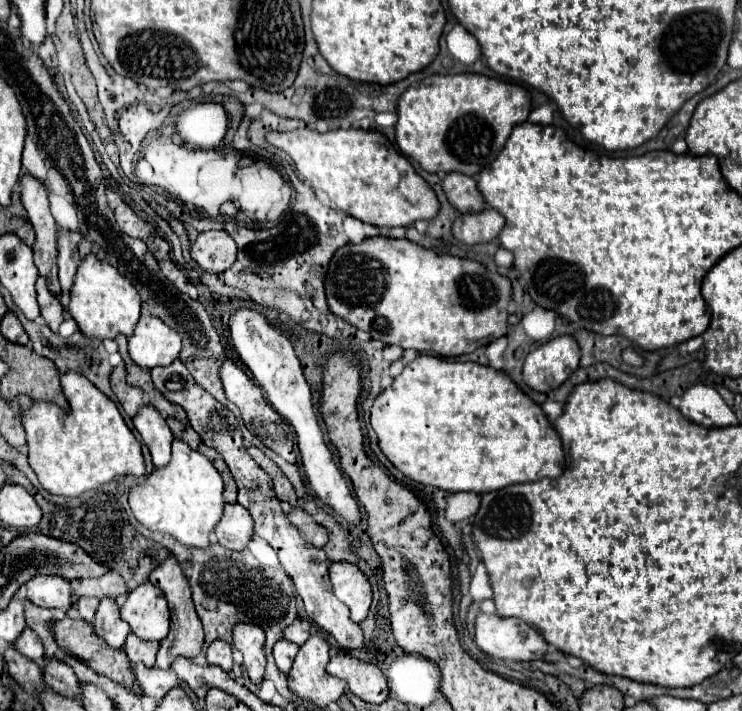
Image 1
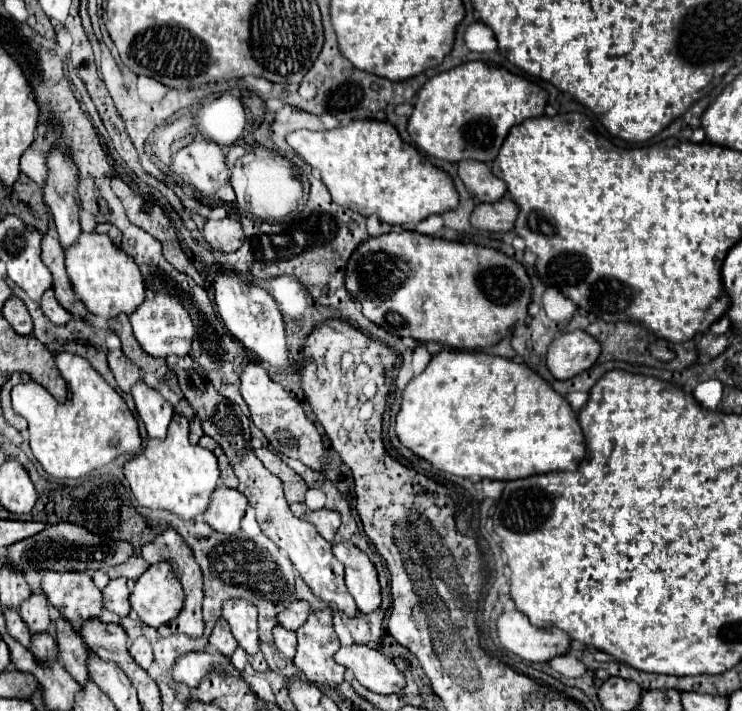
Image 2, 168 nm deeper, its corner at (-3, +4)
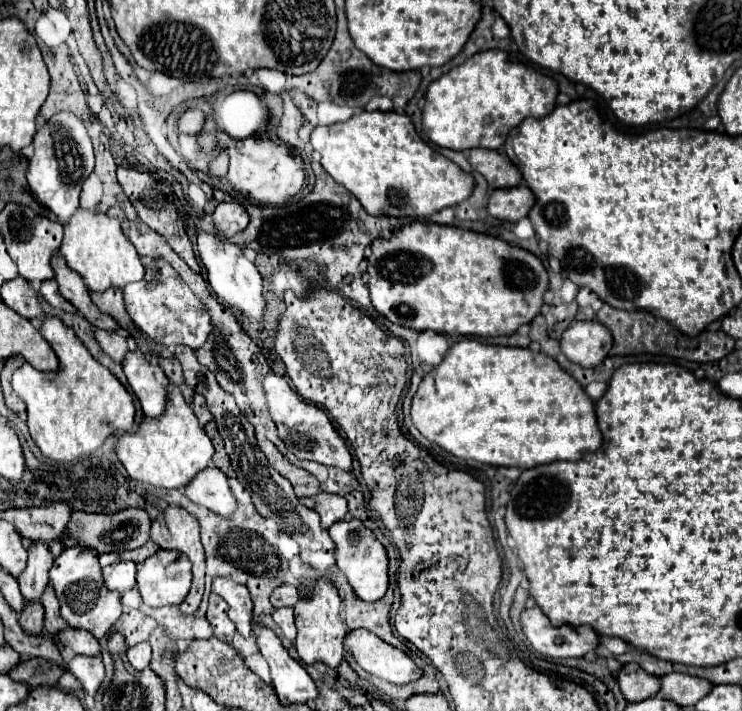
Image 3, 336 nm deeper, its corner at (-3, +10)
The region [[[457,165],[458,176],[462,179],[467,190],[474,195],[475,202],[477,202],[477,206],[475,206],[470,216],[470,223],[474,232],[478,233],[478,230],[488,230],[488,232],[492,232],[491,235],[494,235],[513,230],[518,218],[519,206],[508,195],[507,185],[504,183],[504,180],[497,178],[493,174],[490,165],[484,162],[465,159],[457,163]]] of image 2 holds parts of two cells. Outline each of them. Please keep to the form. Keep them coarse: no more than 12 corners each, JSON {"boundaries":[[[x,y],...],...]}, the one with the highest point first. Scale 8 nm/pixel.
{"boundaries":[[[465,159],[458,176],[477,203],[507,195],[490,165]],[[507,194],[477,203],[470,216],[476,233],[513,230],[519,206]]]}

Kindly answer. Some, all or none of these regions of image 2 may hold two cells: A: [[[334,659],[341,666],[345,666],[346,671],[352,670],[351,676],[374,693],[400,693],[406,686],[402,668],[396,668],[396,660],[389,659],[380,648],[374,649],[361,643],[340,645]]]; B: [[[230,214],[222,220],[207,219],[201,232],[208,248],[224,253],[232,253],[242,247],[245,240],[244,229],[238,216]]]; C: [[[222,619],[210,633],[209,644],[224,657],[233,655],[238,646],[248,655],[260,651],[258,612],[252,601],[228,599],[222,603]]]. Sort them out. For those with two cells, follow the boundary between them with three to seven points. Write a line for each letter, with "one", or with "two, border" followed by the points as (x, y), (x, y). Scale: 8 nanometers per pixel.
A: one
B: one
C: two, border (223, 618), (230, 631), (239, 645)

